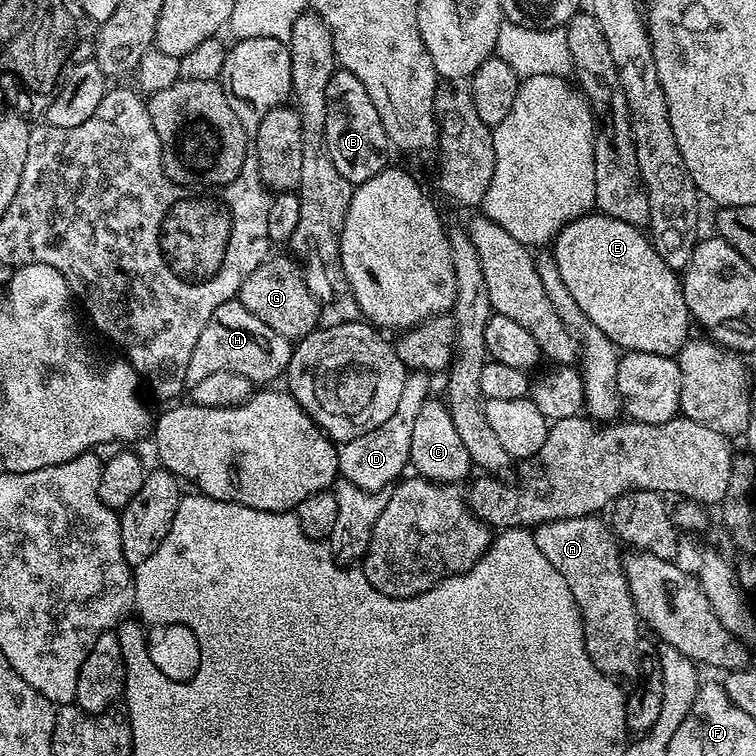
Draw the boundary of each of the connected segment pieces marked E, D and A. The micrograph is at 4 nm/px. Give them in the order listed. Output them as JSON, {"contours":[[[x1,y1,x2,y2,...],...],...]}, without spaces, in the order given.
{"contours":[[[603,214,579,216,556,235,554,255,558,274,562,274,562,282,566,282,566,290,570,290,582,314,586,314,606,338,613,340,617,349,675,357,689,339,690,317,681,277,677,269,666,266,666,262,658,258,651,239,641,229]],[[411,371,408,373,406,382,403,383,401,397,398,398,398,409,395,410,395,414,391,415,378,430,347,440,339,447,337,451,340,468,339,475,343,479,352,482,352,484,367,492,380,492,393,485,404,474,402,472,404,468,407,469,410,462,410,443,411,435,414,434,415,419,418,418,419,411,431,395,430,380,432,380,431,375,427,372]],[[593,514,569,520,551,520,549,524,539,525,534,535,538,550,546,554,546,562,550,562,550,566,562,574,566,586,570,586,570,594,574,594,590,662,594,662,601,675,610,681,631,681,636,674,638,617,624,578,622,556,616,550,618,541,609,525,605,521,603,524,600,519,599,515]]]}

